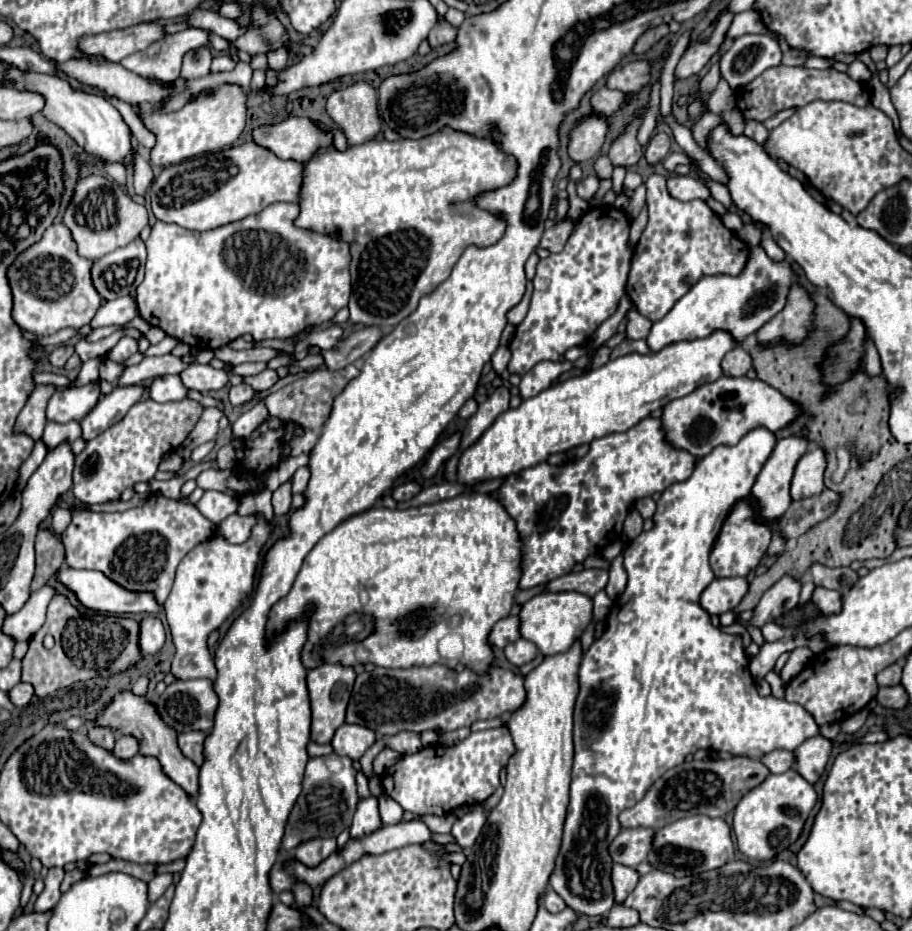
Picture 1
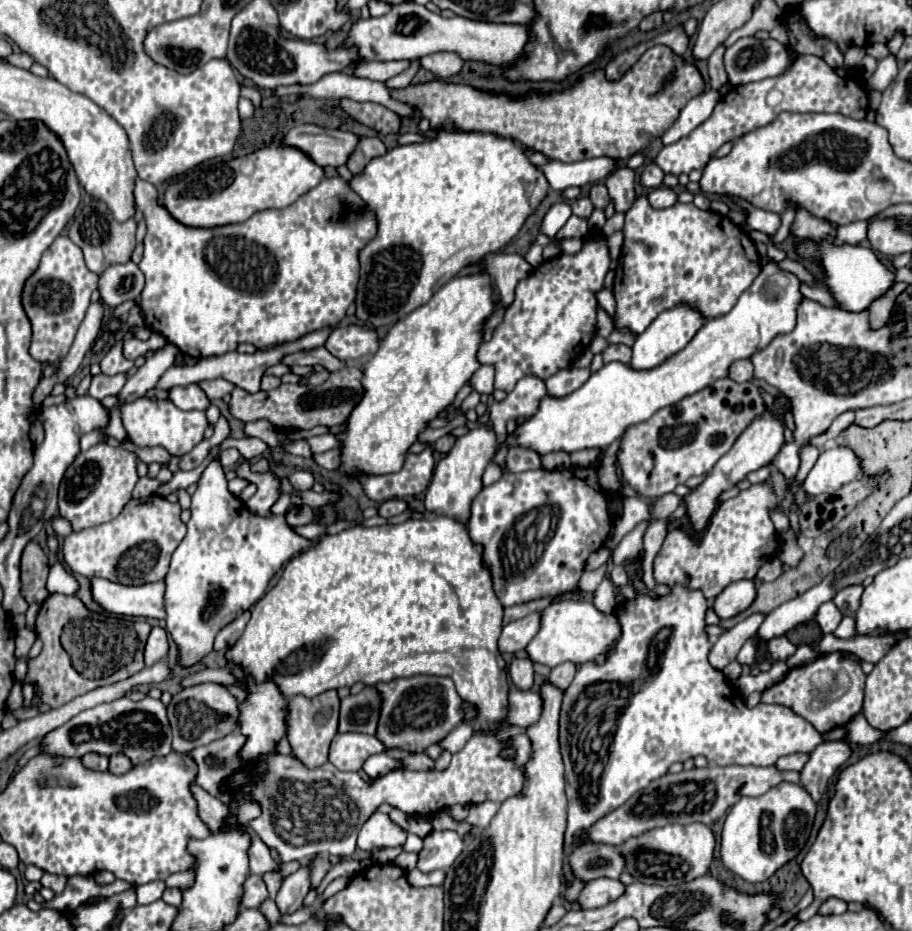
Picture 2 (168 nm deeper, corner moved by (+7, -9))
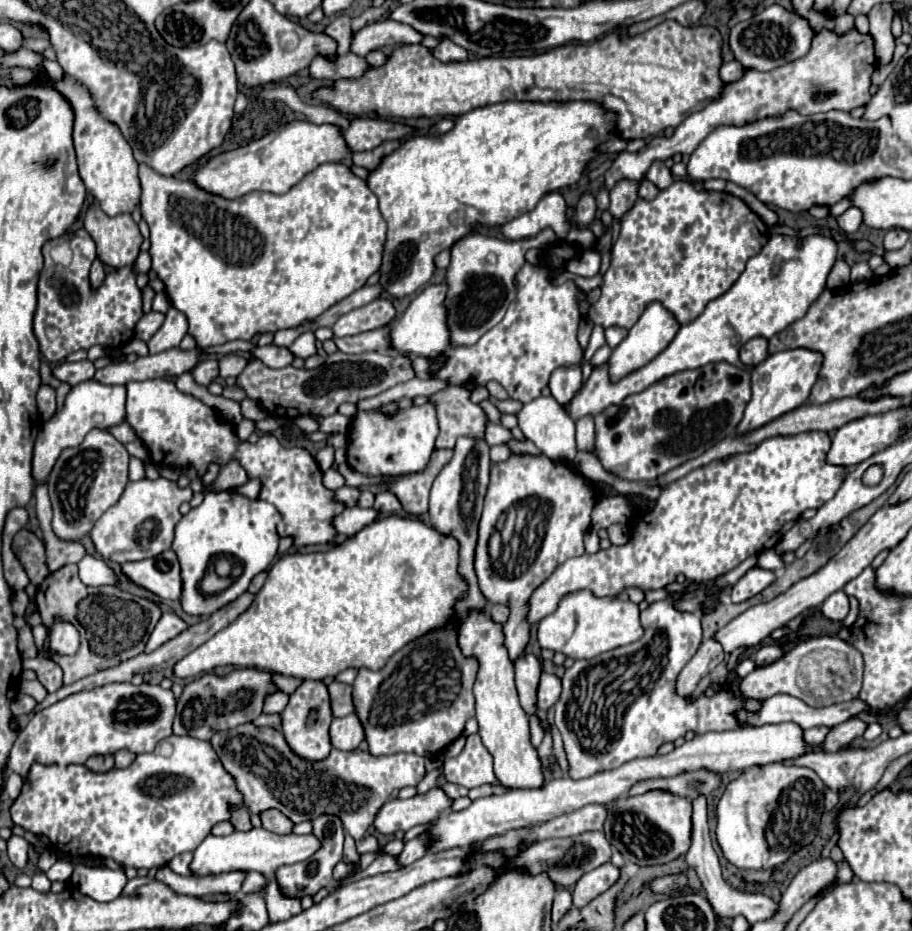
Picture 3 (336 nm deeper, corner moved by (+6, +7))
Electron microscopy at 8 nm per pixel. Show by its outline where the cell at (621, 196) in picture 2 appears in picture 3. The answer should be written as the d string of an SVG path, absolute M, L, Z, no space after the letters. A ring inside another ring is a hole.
M619 180L613 190L611 190L611 214L615 218L621 218L623 212L627 212L627 208L631 208L631 204L635 204L635 200L639 198L637 192L639 192L639 184L641 180Z

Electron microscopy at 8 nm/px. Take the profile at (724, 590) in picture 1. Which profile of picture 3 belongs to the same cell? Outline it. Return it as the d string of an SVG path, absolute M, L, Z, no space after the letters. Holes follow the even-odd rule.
M751 568L745 572L745 576L739 578L739 582L731 588L731 600L733 602L743 602L755 594L759 594L761 590L765 590L771 582L775 580L771 570L763 570L763 568Z

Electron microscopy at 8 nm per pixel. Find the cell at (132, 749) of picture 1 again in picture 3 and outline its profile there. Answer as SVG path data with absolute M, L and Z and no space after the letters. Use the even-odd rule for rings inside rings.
M131 750L115 752L115 768L127 768L133 760L135 760L135 754Z

